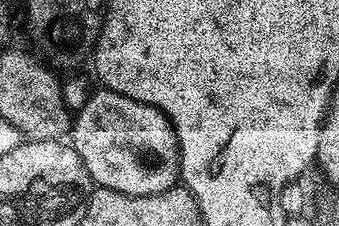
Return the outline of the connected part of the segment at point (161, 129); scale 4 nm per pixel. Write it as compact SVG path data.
M93 89L85 106L75 111L70 145L81 157L92 182L105 190L122 192L133 198L166 192L180 182L180 145L168 117L150 104L130 100L130 96L122 96L113 90Z

